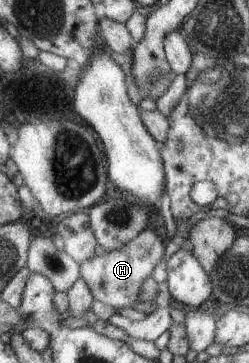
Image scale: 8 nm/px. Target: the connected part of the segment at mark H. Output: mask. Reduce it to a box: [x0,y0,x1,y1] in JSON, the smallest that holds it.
[79,229,165,310]

